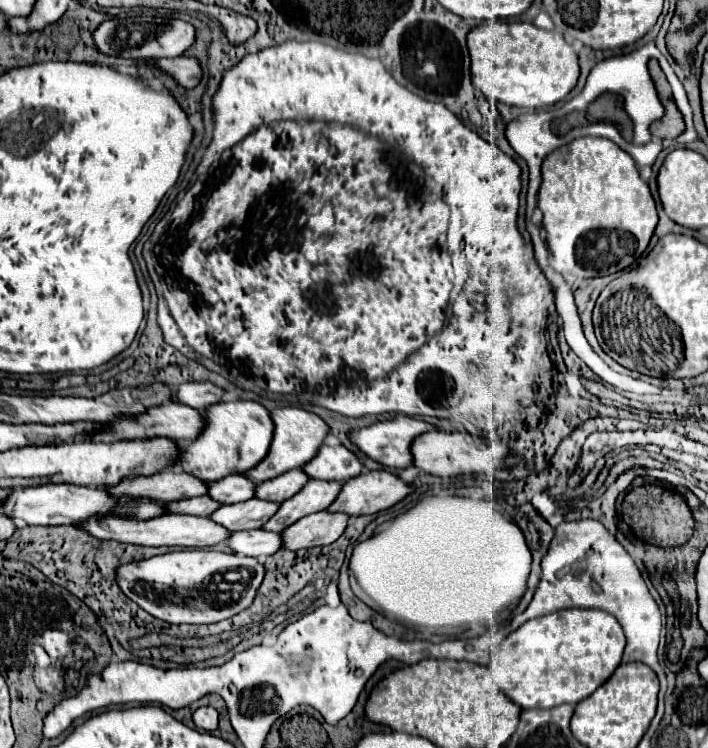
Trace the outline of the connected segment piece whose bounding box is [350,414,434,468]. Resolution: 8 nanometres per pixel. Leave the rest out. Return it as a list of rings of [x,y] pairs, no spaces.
[[[398,414],[392,420],[376,422],[358,432],[350,432],[350,438],[376,462],[390,468],[408,468],[412,466],[412,440],[424,432],[430,432],[432,428],[434,426],[424,420]]]

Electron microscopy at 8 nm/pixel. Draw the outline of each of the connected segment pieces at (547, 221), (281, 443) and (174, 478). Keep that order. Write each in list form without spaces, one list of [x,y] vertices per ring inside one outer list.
[[[578,138],[568,146],[548,154],[542,164],[542,186],[538,192],[538,208],[544,214],[542,228],[548,232],[548,248],[556,262],[564,262],[578,278],[608,276],[634,264],[654,234],[658,224],[656,202],[648,184],[640,178],[634,160],[606,138]]]
[[[286,406],[286,408],[272,410],[272,420],[274,420],[274,440],[272,440],[270,452],[256,468],[252,468],[252,472],[246,472],[248,478],[256,482],[272,480],[288,470],[306,466],[318,454],[324,438],[328,436],[328,424],[318,414],[302,410],[298,406]]]
[[[166,470],[156,476],[126,480],[116,488],[108,488],[114,496],[144,496],[158,502],[178,502],[208,494],[208,482],[180,470]]]

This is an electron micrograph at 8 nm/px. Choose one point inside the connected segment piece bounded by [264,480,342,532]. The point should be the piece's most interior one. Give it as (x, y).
(317, 495)

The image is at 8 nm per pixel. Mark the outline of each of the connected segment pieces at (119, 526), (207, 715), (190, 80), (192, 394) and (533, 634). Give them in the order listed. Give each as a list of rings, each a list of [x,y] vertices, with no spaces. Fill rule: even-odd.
[[[168,514],[160,516],[158,520],[128,520],[120,516],[108,516],[100,520],[88,520],[88,524],[80,524],[78,528],[84,528],[96,538],[102,540],[118,540],[128,544],[144,544],[144,546],[192,546],[192,548],[206,548],[214,544],[222,544],[230,538],[230,530],[220,526],[208,516],[186,516],[186,514]]]
[[[210,706],[198,708],[192,718],[194,718],[194,726],[200,728],[200,730],[214,732],[218,728],[218,712],[214,708],[210,708]]]
[[[178,56],[176,60],[158,60],[158,64],[166,72],[170,72],[176,78],[176,82],[182,84],[184,88],[198,86],[198,82],[202,78],[202,64],[196,58]]]
[[[192,382],[192,384],[182,384],[176,390],[176,400],[182,404],[188,404],[192,408],[200,408],[200,410],[208,410],[210,406],[222,402],[222,396],[226,392],[222,388],[218,388],[216,384],[210,382]]]
[[[568,608],[528,620],[492,652],[490,670],[500,690],[520,708],[578,704],[620,666],[626,636],[618,620],[594,608]]]

